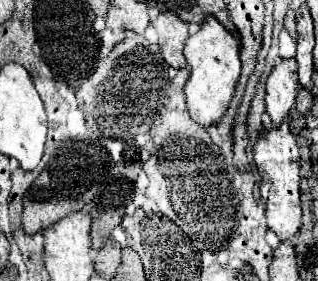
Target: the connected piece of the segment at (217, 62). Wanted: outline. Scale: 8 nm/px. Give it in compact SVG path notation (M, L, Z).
M206 16L198 34L190 36L184 46L184 56L190 68L190 78L186 82L186 102L190 118L200 126L216 126L222 122L240 78L240 42L234 38L214 16Z

